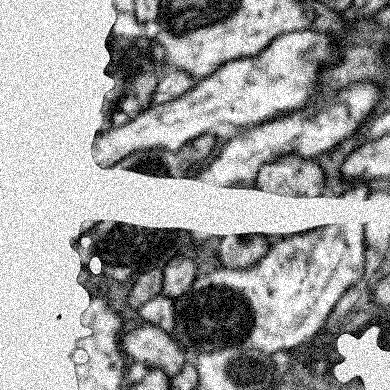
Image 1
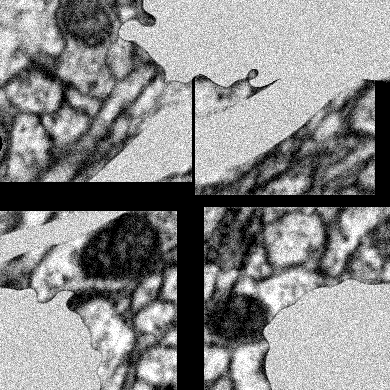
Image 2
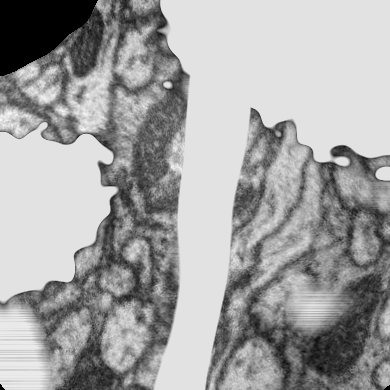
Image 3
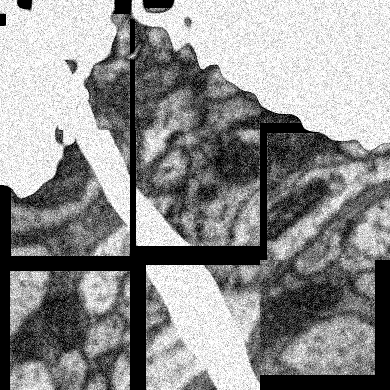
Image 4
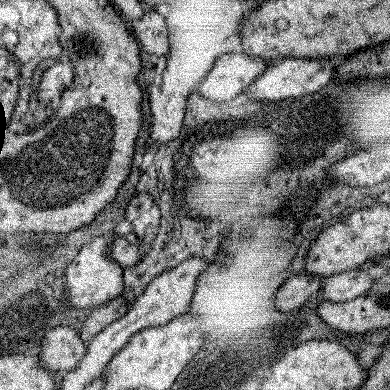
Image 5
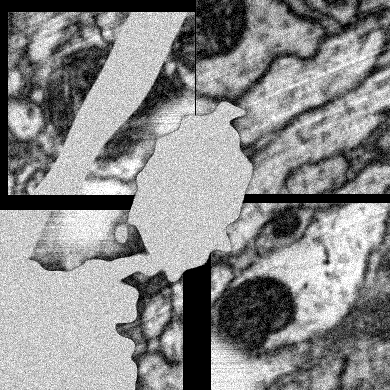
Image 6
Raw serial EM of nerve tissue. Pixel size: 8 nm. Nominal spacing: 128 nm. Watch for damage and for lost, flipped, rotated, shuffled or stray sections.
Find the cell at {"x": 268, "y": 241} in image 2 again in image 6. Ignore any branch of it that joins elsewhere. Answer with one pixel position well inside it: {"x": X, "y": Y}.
{"x": 311, "y": 183}

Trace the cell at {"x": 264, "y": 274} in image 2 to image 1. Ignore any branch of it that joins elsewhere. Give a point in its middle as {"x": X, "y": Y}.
{"x": 241, "y": 248}

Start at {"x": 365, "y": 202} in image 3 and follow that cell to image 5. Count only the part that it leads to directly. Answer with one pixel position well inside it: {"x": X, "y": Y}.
{"x": 359, "y": 240}

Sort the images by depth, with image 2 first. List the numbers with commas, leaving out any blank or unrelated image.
2, 1, 6, 4, 5, 3

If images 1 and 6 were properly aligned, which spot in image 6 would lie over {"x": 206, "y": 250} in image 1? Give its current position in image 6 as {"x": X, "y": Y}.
{"x": 247, "y": 246}

